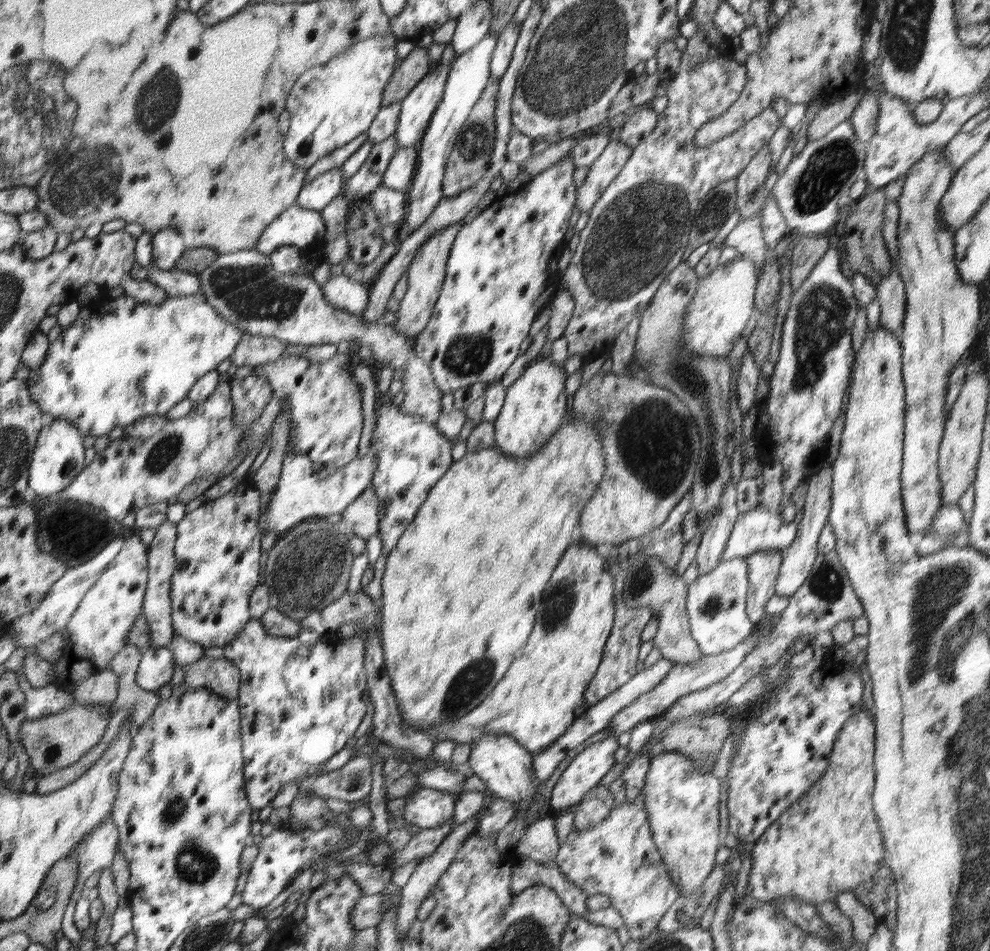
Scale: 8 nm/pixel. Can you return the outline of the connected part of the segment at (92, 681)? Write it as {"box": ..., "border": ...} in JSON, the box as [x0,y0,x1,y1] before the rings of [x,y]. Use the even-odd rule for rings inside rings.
{"box":[75,671,118,710],"border":[[[104,671],[91,676],[75,688],[78,704],[104,706],[111,710],[118,696],[118,676],[113,671]]]}

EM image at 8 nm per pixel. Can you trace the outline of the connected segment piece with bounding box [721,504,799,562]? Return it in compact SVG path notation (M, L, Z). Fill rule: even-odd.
M760 504L739 515L725 544L721 562L747 557L756 551L780 551L793 541L799 524L782 522L781 515Z

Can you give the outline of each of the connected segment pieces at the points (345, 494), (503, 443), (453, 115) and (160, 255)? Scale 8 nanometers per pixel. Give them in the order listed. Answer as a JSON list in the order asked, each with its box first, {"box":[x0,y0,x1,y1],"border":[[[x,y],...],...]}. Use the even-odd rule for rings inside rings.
[{"box":[259,443,377,538],"border":[[[287,443],[285,451],[286,454],[282,456],[283,465],[278,484],[267,509],[262,512],[262,518],[259,519],[260,532],[272,530],[278,538],[294,526],[306,521],[307,518],[328,517],[330,514],[341,513],[367,489],[376,472],[377,460],[370,448],[366,454],[356,456],[332,475],[315,475],[310,458],[306,454],[294,452],[290,443]]]},{"box":[495,356,570,457],"border":[[[539,356],[507,388],[506,398],[495,424],[495,446],[509,457],[525,457],[551,439],[570,413],[570,397],[564,390],[567,375],[563,366]]]},{"box":[406,34,498,234],"border":[[[487,34],[478,44],[470,50],[459,54],[453,62],[452,70],[448,75],[444,92],[428,128],[420,138],[420,152],[418,166],[416,167],[411,186],[406,192],[408,212],[406,226],[412,234],[424,224],[432,211],[438,206],[443,197],[442,181],[447,167],[447,160],[454,148],[462,125],[469,117],[472,107],[480,98],[489,77],[491,76],[490,63],[493,50],[497,43],[498,34]]]},{"box":[152,229,186,271],"border":[[[172,229],[156,233],[152,237],[152,261],[160,270],[171,271],[186,252],[186,242],[183,237]]]}]

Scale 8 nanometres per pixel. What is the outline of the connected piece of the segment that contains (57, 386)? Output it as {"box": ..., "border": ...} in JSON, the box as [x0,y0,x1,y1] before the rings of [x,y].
{"box":[27,294,246,436],"border":[[[192,294],[192,296],[176,296],[168,297],[168,300],[160,302],[160,304],[136,304],[136,300],[132,296],[120,296],[114,299],[114,302],[100,306],[94,314],[90,314],[86,307],[81,307],[81,311],[77,315],[72,324],[62,330],[62,333],[56,340],[49,343],[48,354],[46,354],[45,362],[42,366],[31,372],[27,378],[27,387],[31,391],[31,399],[42,409],[42,413],[50,414],[55,420],[64,419],[80,429],[84,436],[102,436],[111,431],[115,426],[128,426],[135,420],[142,419],[146,415],[164,415],[178,402],[187,398],[191,388],[195,386],[200,378],[208,372],[216,371],[218,366],[227,358],[232,356],[232,352],[236,348],[238,341],[242,335],[246,333],[240,330],[231,321],[224,320],[212,305],[205,301],[200,294]]]}

